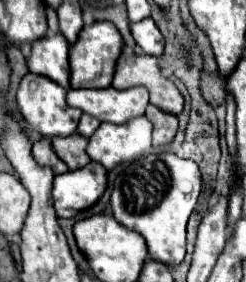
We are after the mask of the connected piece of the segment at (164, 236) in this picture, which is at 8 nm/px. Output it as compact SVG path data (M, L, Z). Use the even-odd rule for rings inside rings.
M160 152L160 154L142 156L138 160L130 162L116 176L110 206L112 206L114 218L120 224L140 232L146 238L148 252L152 254L154 260L158 260L166 266L178 266L186 254L186 224L188 224L188 218L198 202L198 194L200 194L200 170L198 170L196 162L186 160L186 158L178 158L172 152Z

